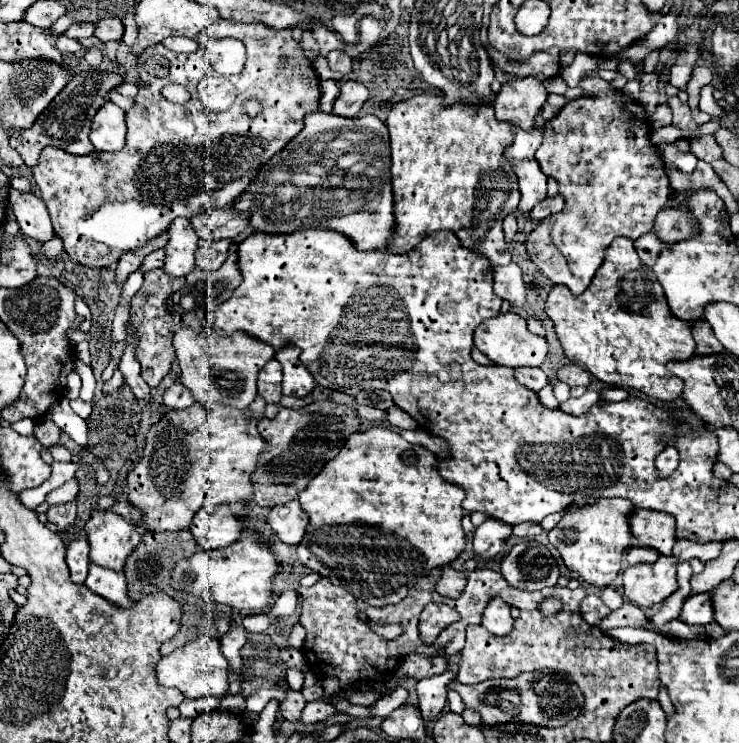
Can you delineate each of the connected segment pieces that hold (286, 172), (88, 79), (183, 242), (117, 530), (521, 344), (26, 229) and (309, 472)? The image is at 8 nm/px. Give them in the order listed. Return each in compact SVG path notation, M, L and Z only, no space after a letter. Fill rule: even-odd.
M313 112L305 118L305 128L281 150L277 152L277 156L273 156L265 168L261 168L259 176L255 176L249 184L249 188L245 188L245 192L241 192L241 196L237 196L237 200L233 202L233 208L237 208L237 212L247 212L249 214L249 226L255 232L263 232L263 234L291 234L303 228L325 228L325 230L333 230L333 232L341 232L343 236L349 236L349 240L353 240L357 250L379 250L385 248L389 236L393 234L393 194L391 194L391 150L389 150L389 132L387 126L377 118L377 116L361 116L361 118L341 118L337 114L325 114L325 112Z
M83 70L77 72L67 86L57 94L57 98L51 102L51 106L37 118L33 128L19 130L11 134L11 146L21 154L23 162L33 168L39 160L39 154L47 146L61 148L69 154L91 154L95 148L89 140L91 120L97 114L97 110L105 104L105 96L115 90L123 82L123 76L119 72L101 72L101 70Z
M187 218L173 220L167 234L169 242L165 246L163 272L167 272L167 276L173 278L187 276L195 268L195 252L199 236Z
M95 510L85 524L85 532L91 546L89 562L117 572L123 570L125 560L141 542L135 524L107 510Z
M515 312L499 314L495 318L485 320L475 330L475 346L495 364L499 366L541 366L547 356L547 342L527 330L525 318L521 318Z
M11 190L9 194L11 210L21 226L21 232L37 242L47 242L53 238L51 220L45 208L45 202L37 198L35 194L21 194L17 190Z
M323 400L299 410L281 408L273 420L261 418L257 428L269 444L269 452L261 456L257 472L253 472L253 502L263 508L275 508L297 498L297 494L307 488L307 482L321 472L325 462L339 454L347 436L359 432L361 420L349 406Z

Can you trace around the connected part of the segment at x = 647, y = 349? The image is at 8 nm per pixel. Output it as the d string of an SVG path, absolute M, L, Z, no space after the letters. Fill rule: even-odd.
M617 238L607 248L607 256L599 272L595 274L593 282L581 296L573 298L573 294L565 286L555 286L545 302L545 312L555 324L555 332L565 350L565 356L575 364L585 366L601 382L617 388L637 390L661 402L673 402L681 396L683 388L681 380L669 374L665 366L671 360L689 360L695 354L695 340L691 336L691 326L671 314L661 284L657 282L653 270L645 266L637 256L633 240Z

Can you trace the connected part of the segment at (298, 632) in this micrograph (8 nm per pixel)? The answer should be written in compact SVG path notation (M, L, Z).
M297 622L297 624L293 626L291 636L289 636L289 646L291 646L291 648L301 648L301 646L303 646L303 640L305 640L305 628Z

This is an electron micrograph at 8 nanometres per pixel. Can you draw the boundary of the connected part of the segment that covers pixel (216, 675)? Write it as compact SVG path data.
M203 634L185 646L173 650L169 656L163 656L157 664L157 680L163 686L179 688L187 698L203 698L203 696L217 696L223 698L227 694L227 660L219 650L219 638L211 634Z

